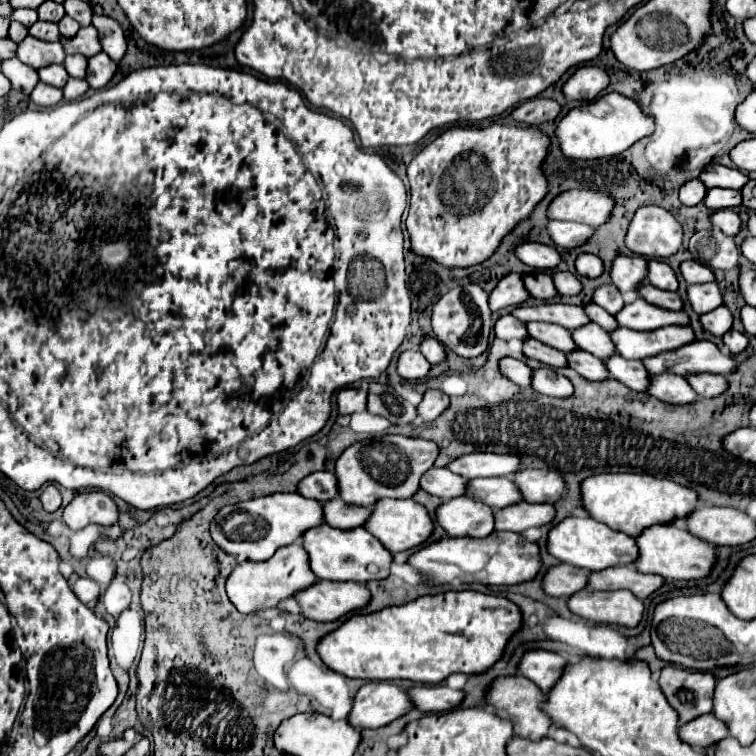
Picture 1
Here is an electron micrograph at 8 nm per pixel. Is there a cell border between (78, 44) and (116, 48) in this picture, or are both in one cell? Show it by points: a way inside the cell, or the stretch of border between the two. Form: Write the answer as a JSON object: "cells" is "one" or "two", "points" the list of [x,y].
{"cells":"two","points":[[92,24],[98,30],[103,50]]}

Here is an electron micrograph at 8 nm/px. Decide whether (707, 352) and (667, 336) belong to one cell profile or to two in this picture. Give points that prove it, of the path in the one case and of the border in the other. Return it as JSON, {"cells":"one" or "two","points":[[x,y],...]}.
{"cells":"two","points":[[650,358],[651,356],[660,355],[660,353],[665,353],[666,351],[675,351],[677,348],[685,347],[690,343],[695,343],[697,340]]}

